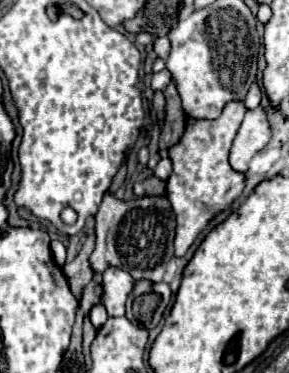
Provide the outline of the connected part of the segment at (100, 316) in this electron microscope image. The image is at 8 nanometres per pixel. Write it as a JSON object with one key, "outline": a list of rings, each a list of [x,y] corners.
{"outline":[[[97,304],[97,306],[93,306],[91,308],[91,312],[89,312],[89,318],[91,318],[91,322],[93,322],[93,326],[95,328],[101,328],[105,322],[107,322],[107,310],[105,310],[105,306],[103,304]]]}

